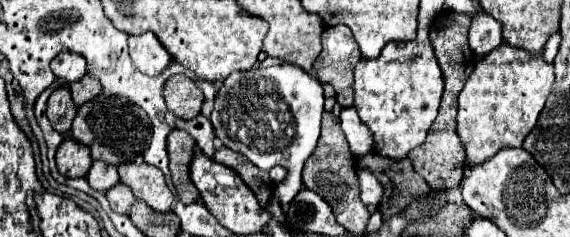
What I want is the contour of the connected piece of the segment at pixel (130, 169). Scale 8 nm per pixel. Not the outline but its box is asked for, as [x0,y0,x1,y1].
[119,162,175,212]

